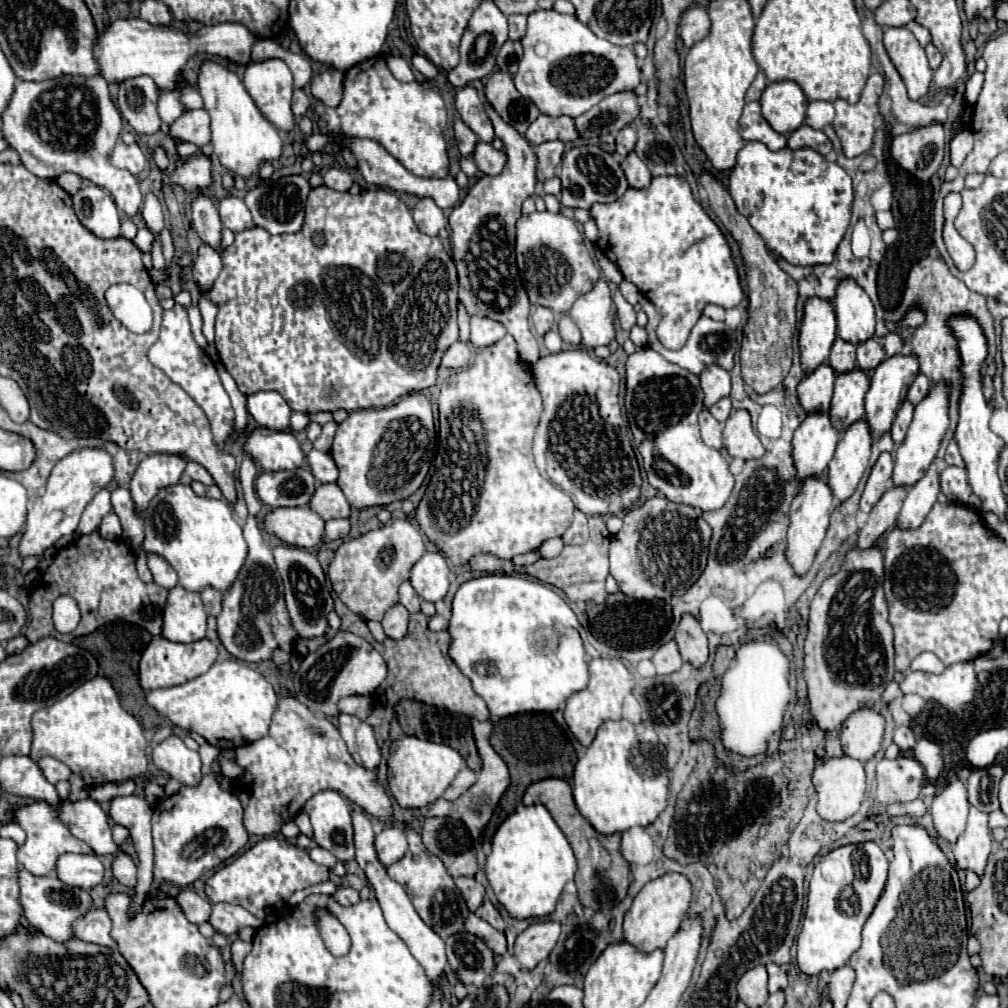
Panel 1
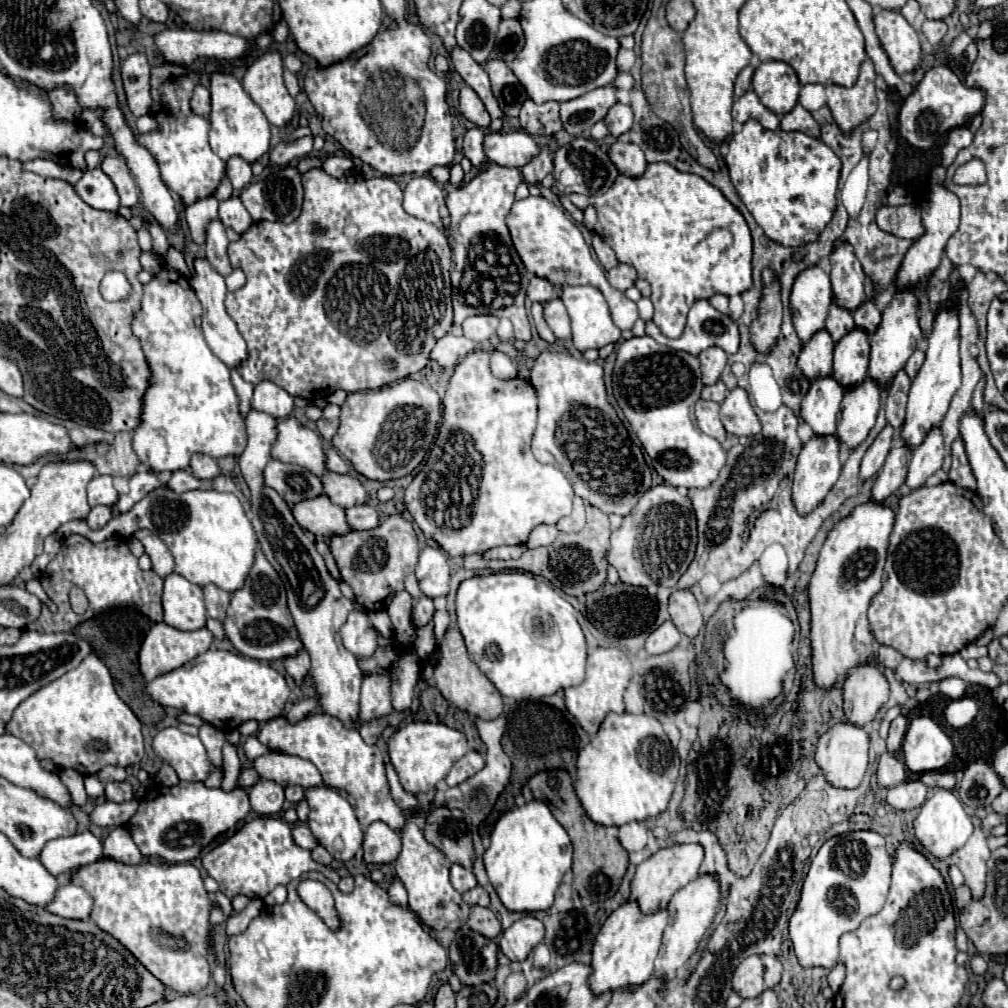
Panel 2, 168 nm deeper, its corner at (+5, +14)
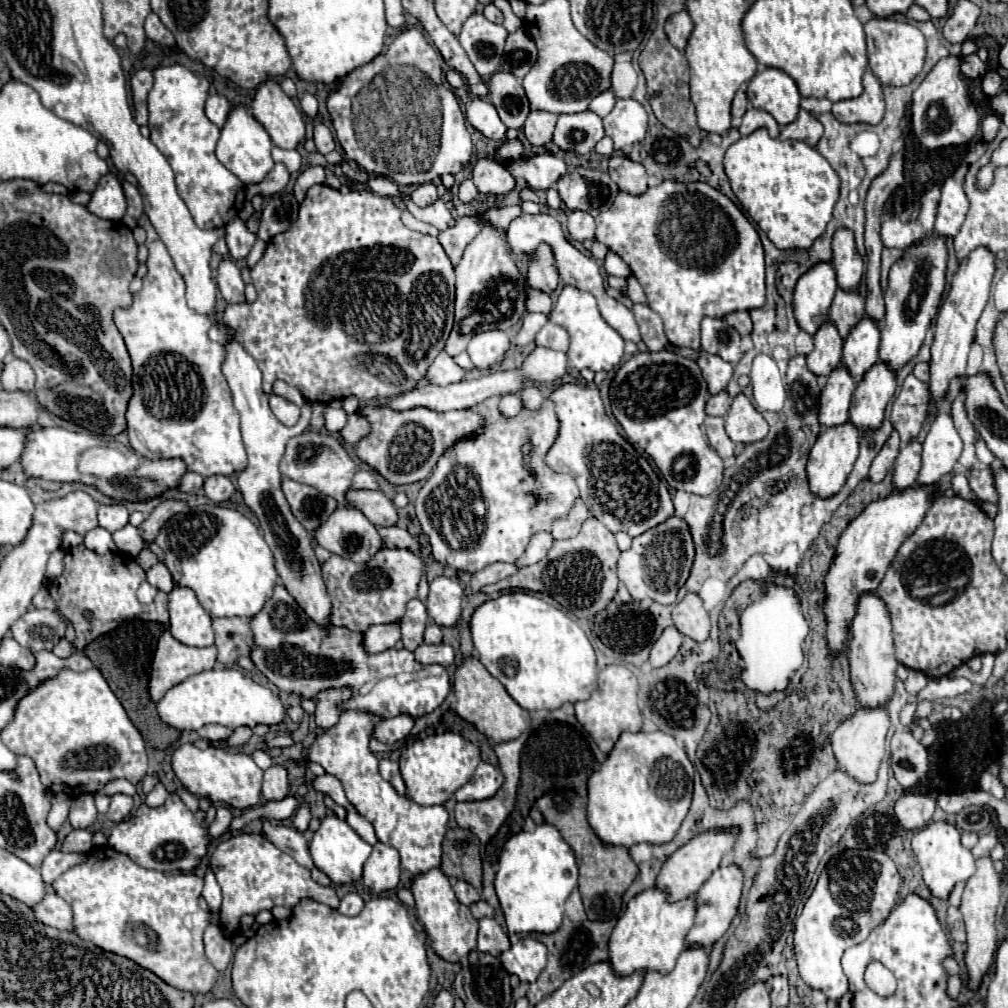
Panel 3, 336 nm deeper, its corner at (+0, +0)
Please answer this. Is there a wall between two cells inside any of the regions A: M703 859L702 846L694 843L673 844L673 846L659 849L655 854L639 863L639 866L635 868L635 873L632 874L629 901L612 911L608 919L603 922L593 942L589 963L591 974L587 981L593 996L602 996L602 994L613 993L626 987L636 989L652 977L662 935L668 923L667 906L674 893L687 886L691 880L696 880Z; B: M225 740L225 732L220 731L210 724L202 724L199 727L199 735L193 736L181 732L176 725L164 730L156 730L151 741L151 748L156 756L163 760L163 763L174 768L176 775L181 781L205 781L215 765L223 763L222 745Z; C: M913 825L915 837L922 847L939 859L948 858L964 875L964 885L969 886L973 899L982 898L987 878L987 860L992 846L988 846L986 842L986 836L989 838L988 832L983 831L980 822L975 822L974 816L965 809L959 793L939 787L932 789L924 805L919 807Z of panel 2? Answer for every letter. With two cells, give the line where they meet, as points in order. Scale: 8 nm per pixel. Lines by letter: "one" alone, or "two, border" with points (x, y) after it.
A: two, border (629, 901), (632, 900), (642, 912), (655, 912), (660, 908), (666, 909)
B: two, border (199, 735), (199, 740), (206, 753), (207, 760), (213, 766)
C: two, border (974, 821), (972, 831), (967, 839), (948, 858)

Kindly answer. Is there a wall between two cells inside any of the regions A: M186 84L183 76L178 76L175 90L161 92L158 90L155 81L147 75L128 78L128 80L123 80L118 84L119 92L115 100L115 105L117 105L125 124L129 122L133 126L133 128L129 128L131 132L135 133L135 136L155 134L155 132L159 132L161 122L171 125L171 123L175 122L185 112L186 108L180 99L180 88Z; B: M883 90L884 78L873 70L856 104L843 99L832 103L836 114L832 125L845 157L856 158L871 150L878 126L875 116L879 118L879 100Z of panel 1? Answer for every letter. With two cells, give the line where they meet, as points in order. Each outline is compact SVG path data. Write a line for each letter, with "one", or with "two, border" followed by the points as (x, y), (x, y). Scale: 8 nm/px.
A: two, border (161, 92), (158, 95), (157, 113), (162, 121)
B: one

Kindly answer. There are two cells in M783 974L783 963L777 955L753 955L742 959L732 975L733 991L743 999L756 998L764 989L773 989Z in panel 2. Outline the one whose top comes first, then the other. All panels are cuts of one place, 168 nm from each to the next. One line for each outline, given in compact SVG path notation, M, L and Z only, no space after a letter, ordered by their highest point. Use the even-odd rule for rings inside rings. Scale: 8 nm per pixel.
M761 954L759 958L762 959L765 968L763 982L766 989L773 989L779 982L783 974L783 963L780 956Z
M759 955L742 959L732 975L733 991L737 992L743 999L760 996L766 989L763 982L764 971L765 968Z

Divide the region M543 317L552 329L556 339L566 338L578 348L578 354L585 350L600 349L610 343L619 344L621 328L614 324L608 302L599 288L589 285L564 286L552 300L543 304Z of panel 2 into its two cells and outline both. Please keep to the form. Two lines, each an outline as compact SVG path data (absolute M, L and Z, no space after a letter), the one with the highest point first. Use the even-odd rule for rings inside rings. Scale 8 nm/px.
M589 285L564 286L559 290L558 297L564 303L571 320L571 339L578 348L578 354L585 350L600 349L610 343L619 344L621 340L621 328L614 324L608 302L599 288Z
M558 295L543 304L543 317L548 324L548 327L550 327L552 332L554 332L554 335L556 335L558 342L561 343L561 340L564 340L564 338L566 338L567 341L570 341L570 315Z

